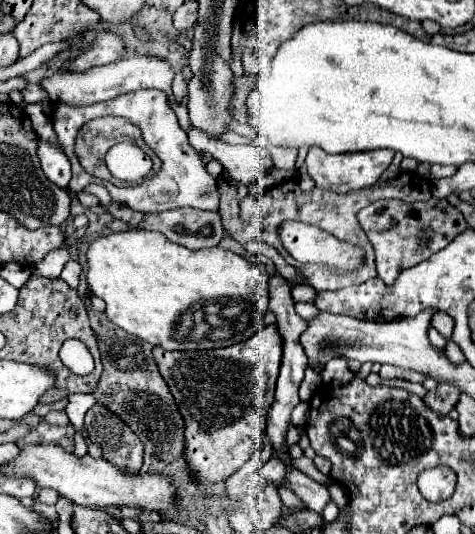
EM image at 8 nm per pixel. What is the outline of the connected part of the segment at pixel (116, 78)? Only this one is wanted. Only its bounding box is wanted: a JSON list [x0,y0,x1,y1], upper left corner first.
[41,56,173,104]

